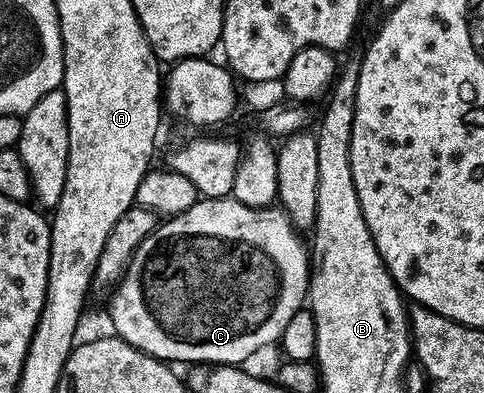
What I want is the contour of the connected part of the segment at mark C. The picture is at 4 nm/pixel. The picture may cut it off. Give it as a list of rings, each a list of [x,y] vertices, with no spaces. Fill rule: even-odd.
[[[199,198],[193,206],[189,206],[189,210],[185,210],[180,214],[180,216],[172,216],[170,218],[164,219],[162,223],[154,228],[154,230],[149,233],[144,240],[141,242],[141,246],[137,246],[137,250],[133,254],[133,258],[129,262],[126,272],[124,272],[123,277],[120,278],[117,287],[110,293],[111,296],[111,324],[113,327],[114,335],[118,336],[119,339],[129,342],[137,350],[141,350],[145,354],[157,357],[158,360],[164,362],[175,362],[171,360],[184,360],[187,366],[194,366],[197,364],[234,364],[236,366],[242,365],[243,360],[250,358],[254,352],[259,352],[262,348],[267,348],[270,344],[278,345],[283,339],[283,331],[285,326],[289,326],[289,318],[293,318],[293,314],[297,314],[305,304],[305,301],[309,296],[309,248],[305,243],[302,244],[299,241],[300,233],[297,231],[294,224],[287,217],[287,213],[283,211],[282,207],[272,206],[270,208],[250,208],[245,206],[241,202],[237,202],[233,198]]]

